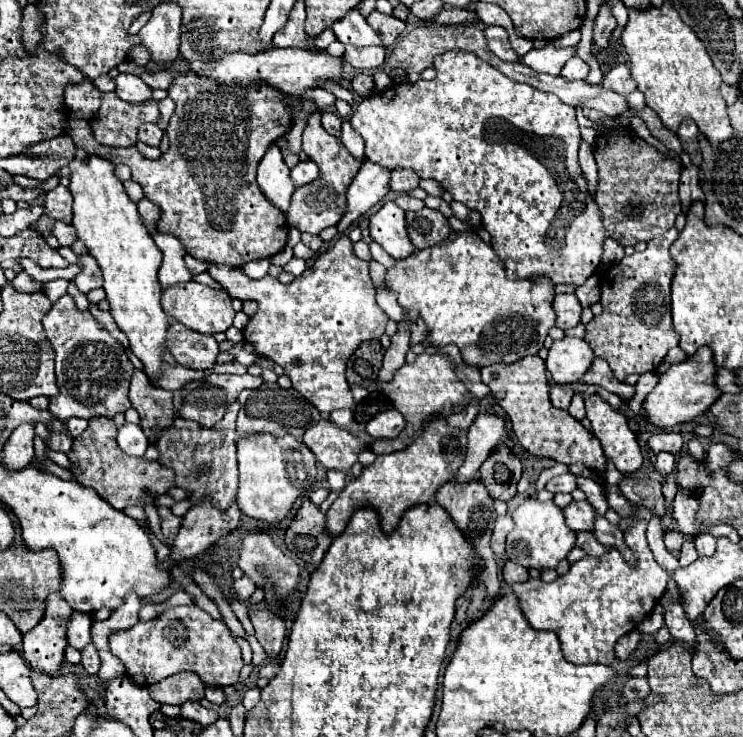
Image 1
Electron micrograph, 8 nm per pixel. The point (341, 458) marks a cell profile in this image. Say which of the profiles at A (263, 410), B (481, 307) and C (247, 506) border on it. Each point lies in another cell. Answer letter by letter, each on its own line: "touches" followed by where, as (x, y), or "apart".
A: touches (308, 428)
B: apart
C: touches (311, 452)

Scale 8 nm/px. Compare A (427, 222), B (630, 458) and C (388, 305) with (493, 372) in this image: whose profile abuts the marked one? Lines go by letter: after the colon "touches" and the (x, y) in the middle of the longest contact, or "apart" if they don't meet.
A: apart
B: touches (600, 444)
C: apart

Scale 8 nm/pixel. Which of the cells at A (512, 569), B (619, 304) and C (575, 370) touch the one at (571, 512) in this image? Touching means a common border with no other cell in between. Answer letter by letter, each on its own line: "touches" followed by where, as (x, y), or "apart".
A: apart
B: apart
C: apart

